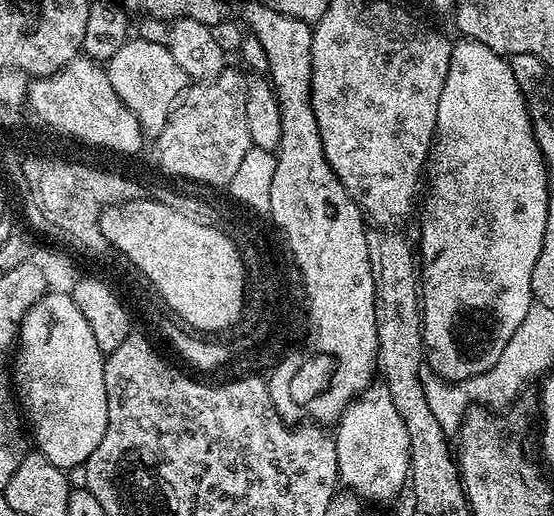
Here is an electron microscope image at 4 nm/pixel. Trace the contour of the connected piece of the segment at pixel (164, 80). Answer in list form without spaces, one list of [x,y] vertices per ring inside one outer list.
[[[129,38],[114,57],[107,63],[107,71],[111,86],[115,86],[115,94],[139,118],[139,126],[146,137],[156,138],[169,121],[169,113],[173,111],[179,94],[187,87],[187,77],[171,58],[171,50],[164,44],[156,44],[140,38]]]

